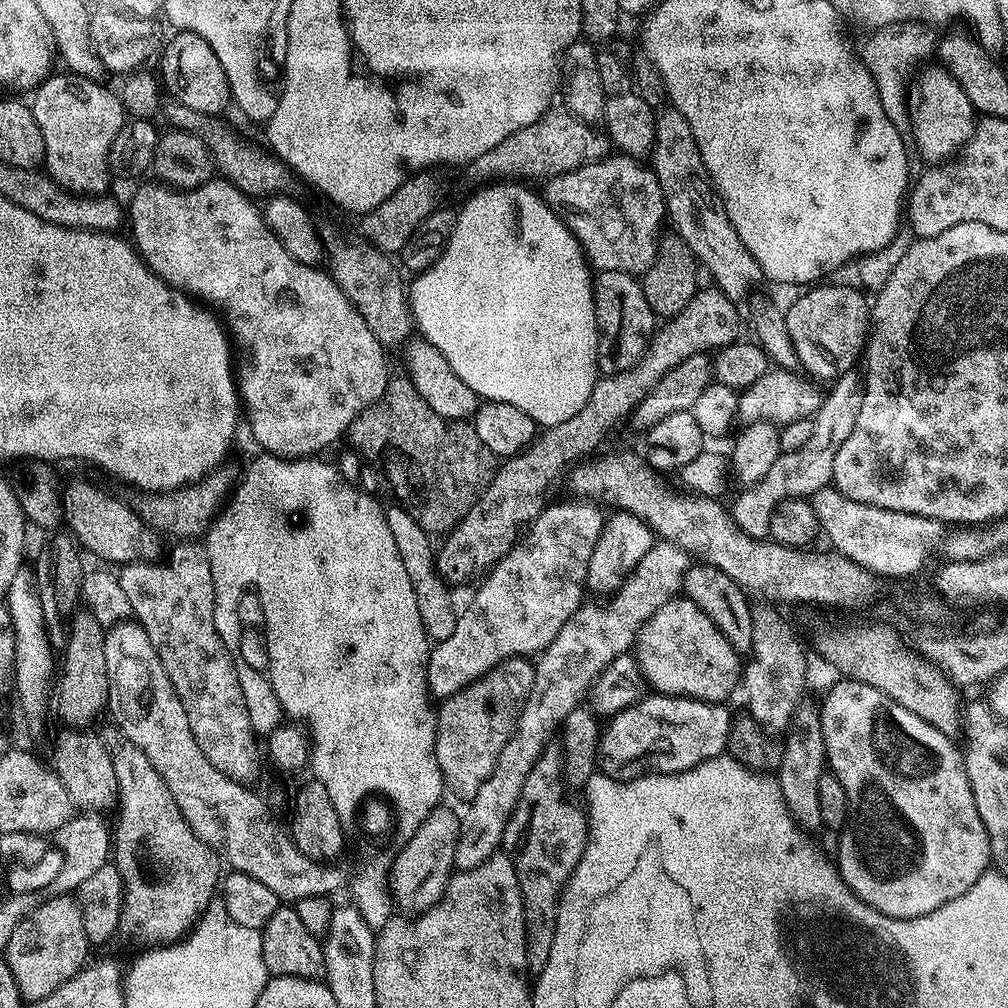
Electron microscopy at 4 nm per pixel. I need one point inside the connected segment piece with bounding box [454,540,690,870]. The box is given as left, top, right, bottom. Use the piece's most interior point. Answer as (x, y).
(597, 633)

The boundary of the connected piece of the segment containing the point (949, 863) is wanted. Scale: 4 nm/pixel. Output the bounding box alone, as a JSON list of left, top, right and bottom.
[819,679,992,920]

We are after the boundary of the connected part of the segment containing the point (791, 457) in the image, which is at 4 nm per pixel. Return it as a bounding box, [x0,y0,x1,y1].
[730,370,864,540]

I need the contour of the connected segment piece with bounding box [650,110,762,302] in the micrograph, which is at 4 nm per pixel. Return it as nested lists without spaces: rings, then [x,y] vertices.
[[[664,110],[657,115],[656,144],[652,147],[650,167],[662,186],[666,216],[676,227],[673,228],[675,235],[683,238],[697,261],[711,271],[715,287],[725,292],[733,302],[743,301],[752,290],[752,283],[761,279],[762,273],[750,250],[742,246],[742,238],[738,238],[734,226],[730,226],[730,218],[708,176],[702,154],[698,154],[698,142],[694,142],[690,122],[686,122],[682,114]]]

